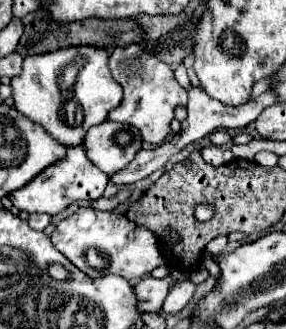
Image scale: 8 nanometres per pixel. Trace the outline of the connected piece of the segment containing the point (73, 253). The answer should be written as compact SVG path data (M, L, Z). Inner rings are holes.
M79 207L73 215L63 219L55 227L51 241L75 267L79 267L91 278L98 278L103 273L111 273L111 275L125 277L127 281L133 281L143 275L149 275L159 265L167 265L159 239L155 239L155 235L147 227L141 227L129 221L125 213L115 213L115 211L103 213L93 207ZM89 247L95 247L103 257L107 257L107 267L103 269L103 272L86 263L85 251Z

